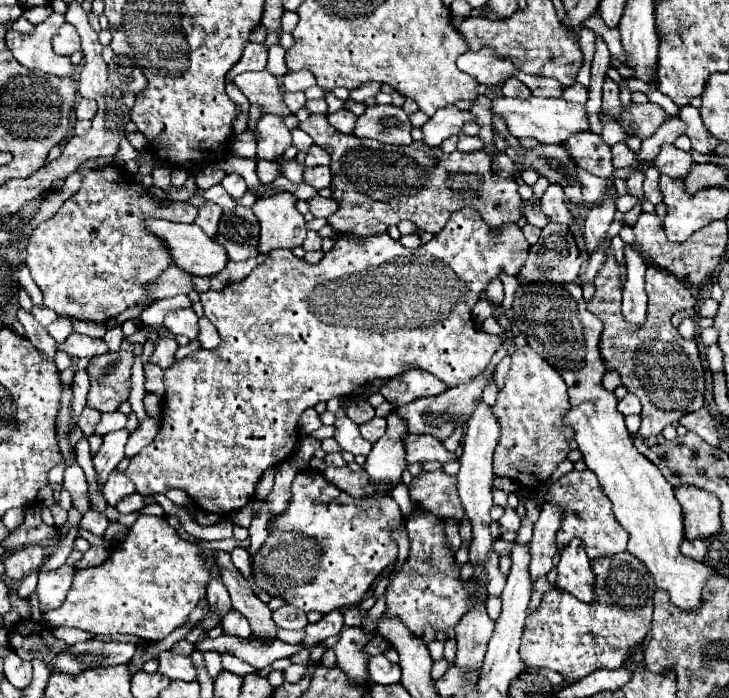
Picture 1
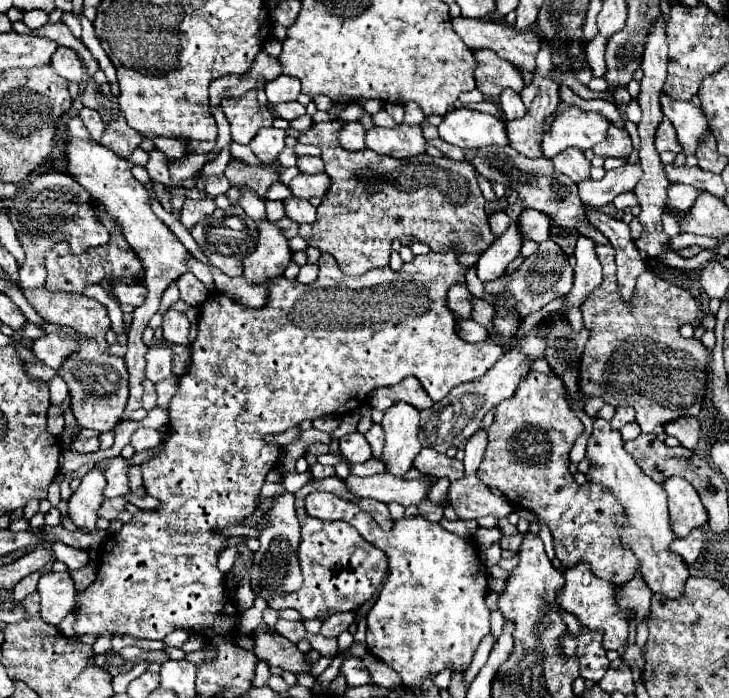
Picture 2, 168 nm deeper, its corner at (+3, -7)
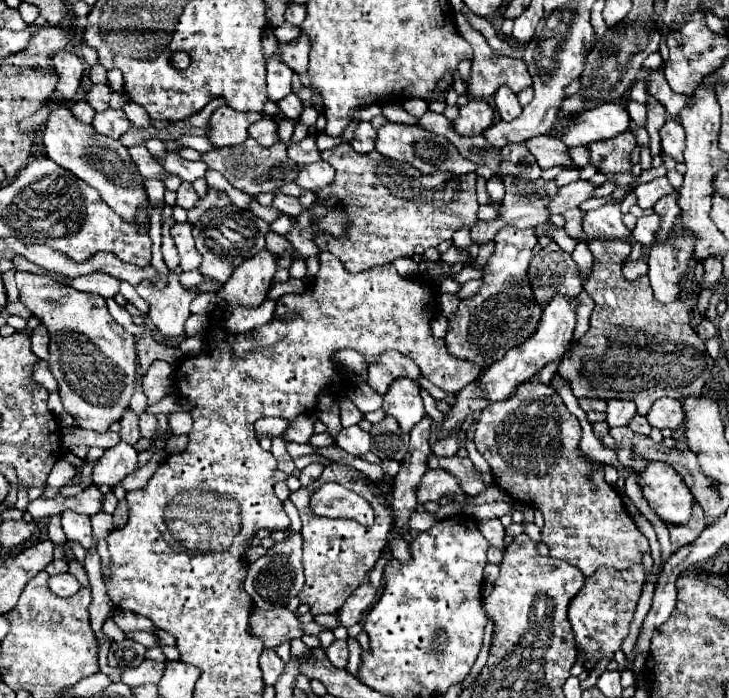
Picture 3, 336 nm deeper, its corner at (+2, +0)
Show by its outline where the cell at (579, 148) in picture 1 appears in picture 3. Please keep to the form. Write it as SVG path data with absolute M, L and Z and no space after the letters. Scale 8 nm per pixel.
M551 135L533 137L527 141L527 147L535 155L535 159L543 171L553 169L553 167L571 167L573 165L569 149L557 137L551 137Z

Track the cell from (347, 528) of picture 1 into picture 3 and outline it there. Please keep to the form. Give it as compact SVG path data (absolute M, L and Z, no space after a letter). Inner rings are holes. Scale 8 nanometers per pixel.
M331 463L325 467L325 471L321 473L321 477L317 481L313 481L307 487L301 487L299 491L291 493L289 497L293 501L293 505L297 507L303 527L303 541L305 541L305 551L303 551L303 567L305 567L305 587L301 589L301 603L307 603L311 607L313 615L319 613L337 613L341 609L341 605L345 603L345 599L369 577L369 571L375 567L377 559L381 559L383 549L387 545L387 533L393 527L393 517L391 513L381 505L379 497L367 487L367 479L363 473L359 473L357 469L343 465L343 463ZM323 483L339 483L343 487L349 487L351 491L359 493L361 497L367 499L367 503L373 507L375 511L375 523L367 529L361 527L359 523L351 521L351 519L327 519L327 517L319 517L309 509L309 497L311 493L321 487Z

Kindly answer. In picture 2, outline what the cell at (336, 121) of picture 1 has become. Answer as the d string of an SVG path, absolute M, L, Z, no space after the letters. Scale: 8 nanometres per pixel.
M348 122L340 130L340 146L344 146L344 150L350 150L350 152L364 150L366 148L364 134L366 134L366 130L362 128L360 122Z

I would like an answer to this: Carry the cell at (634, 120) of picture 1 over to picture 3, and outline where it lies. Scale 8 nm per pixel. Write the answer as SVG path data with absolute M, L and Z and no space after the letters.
M669 119L661 127L661 147L675 161L683 161L685 151L685 131L677 119Z

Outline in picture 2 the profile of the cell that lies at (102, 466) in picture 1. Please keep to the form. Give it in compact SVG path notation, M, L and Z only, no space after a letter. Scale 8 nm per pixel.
M92 468L84 478L80 488L72 494L68 500L68 518L76 524L78 530L82 532L92 532L96 526L96 512L100 508L100 502L104 500L102 490L104 490L104 474L100 468Z

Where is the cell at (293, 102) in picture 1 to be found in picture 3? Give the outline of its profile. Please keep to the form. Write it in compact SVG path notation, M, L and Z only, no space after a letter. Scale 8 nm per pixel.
M295 93L283 97L281 101L277 101L277 105L279 105L281 113L283 113L287 119L293 119L293 121L297 121L299 115L301 115L301 111L303 111L303 103L301 103L301 99L299 99Z

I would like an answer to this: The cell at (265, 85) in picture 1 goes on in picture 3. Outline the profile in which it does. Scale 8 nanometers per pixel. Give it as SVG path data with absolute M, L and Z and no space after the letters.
M219 107L211 115L211 133L209 139L217 147L227 145L239 145L247 139L247 127L255 121L261 121L263 113L251 113L251 111L235 111L231 107Z

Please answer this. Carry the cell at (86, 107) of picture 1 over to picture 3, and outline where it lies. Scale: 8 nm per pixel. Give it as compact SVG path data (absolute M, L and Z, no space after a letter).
M105 109L105 111L97 111L93 117L93 127L95 131L99 131L101 135L113 137L117 139L117 123L129 123L129 119L125 117L125 113L119 109Z

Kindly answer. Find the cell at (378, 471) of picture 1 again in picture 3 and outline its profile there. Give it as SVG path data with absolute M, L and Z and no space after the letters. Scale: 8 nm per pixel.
M397 379L393 387L383 395L383 411L385 415L391 415L397 419L399 427L409 433L415 423L419 423L425 417L423 399L419 395L417 383L409 383L409 379Z

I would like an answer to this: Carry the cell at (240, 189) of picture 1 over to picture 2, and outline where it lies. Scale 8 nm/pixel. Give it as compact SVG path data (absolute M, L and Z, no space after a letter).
M218 176L204 178L204 192L212 198L216 198L218 194L226 194L228 188L230 188L230 182L224 176L222 178L218 178Z

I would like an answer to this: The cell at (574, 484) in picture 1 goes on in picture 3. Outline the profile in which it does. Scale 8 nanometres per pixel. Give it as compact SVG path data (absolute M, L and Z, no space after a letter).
M531 377L517 387L511 399L491 403L483 409L473 441L477 451L491 465L495 485L513 501L535 507L543 513L545 527L541 529L541 541L551 549L551 557L563 559L565 563L577 567L585 577L593 575L599 567L613 567L617 571L629 569L631 565L641 563L643 553L649 551L649 541L637 529L629 511L623 507L621 495L603 479L603 473L597 471L597 465L585 459L577 449L579 439L581 425L577 417L567 411L559 393L551 385Z

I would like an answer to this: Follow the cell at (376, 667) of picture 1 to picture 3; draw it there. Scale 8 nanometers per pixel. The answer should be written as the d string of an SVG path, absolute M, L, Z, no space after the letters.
M333 641L333 645L329 649L325 649L325 655L335 667L345 669L347 667L347 659L349 659L347 641Z

